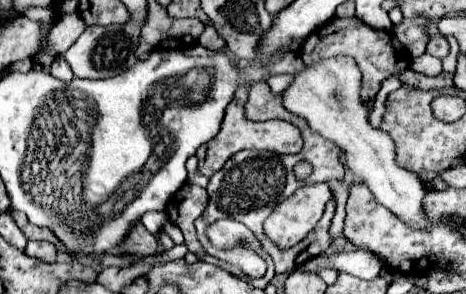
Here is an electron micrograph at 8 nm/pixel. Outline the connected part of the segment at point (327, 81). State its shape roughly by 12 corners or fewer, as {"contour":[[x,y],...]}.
{"contour":[[354,58],[296,74],[284,106],[346,154],[356,180],[424,228],[424,184],[370,126]]}

